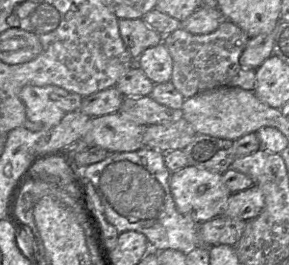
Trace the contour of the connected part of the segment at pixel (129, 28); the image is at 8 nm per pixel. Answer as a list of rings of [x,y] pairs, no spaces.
[[[141,18],[119,19],[120,36],[130,55],[137,60],[149,47],[163,42],[164,36],[150,28]]]

